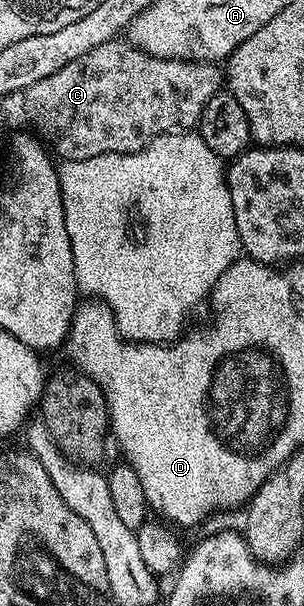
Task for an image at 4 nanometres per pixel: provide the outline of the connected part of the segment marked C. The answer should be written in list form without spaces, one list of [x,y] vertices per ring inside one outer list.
[[[114,40],[107,44],[99,44],[99,48],[91,48],[91,52],[87,52],[83,56],[71,60],[71,64],[59,68],[59,72],[51,72],[51,76],[43,76],[43,80],[39,80],[25,89],[23,91],[25,96],[25,117],[28,125],[30,127],[33,125],[34,128],[32,127],[32,129],[47,143],[48,149],[58,159],[66,162],[91,160],[91,156],[103,156],[104,154],[134,154],[142,150],[148,142],[155,140],[159,136],[163,136],[164,134],[184,134],[192,131],[200,123],[201,117],[203,116],[203,108],[207,108],[207,100],[211,100],[211,96],[219,93],[223,86],[222,71],[216,69],[218,67],[212,62],[159,59],[149,55],[145,51],[141,51],[128,40]]]

